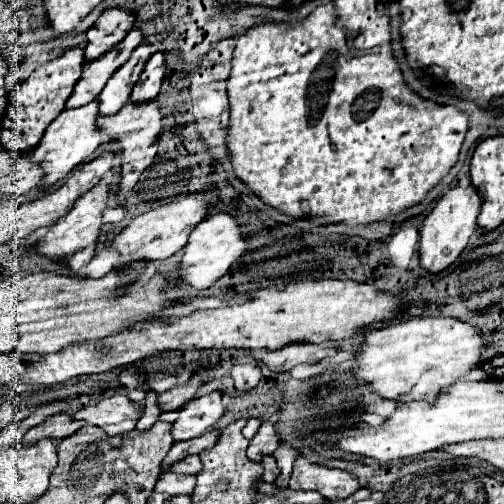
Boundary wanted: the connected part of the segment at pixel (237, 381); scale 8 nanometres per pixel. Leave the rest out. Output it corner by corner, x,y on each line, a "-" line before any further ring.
234,363
232,365
232,377
234,377
234,385
240,391
252,389
258,385
262,371
258,363

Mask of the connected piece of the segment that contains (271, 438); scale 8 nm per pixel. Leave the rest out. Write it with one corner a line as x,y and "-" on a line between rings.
262,421
258,433
248,445
248,459
260,461
264,455
272,455
278,445
280,445
280,439
276,433
276,425
270,421

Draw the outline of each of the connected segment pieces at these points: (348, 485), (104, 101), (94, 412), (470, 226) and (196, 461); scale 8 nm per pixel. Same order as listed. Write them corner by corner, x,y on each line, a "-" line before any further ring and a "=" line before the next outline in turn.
298,455
288,487
302,491
312,489
328,501
342,501
360,489
360,481
344,469
316,465
310,463
304,455
=
144,39
132,51
132,57
114,73
114,77
108,79
108,85
102,89
102,93
100,93
100,115
114,115
128,101
130,91
136,85
146,61
156,51
158,51
158,47
154,47
148,39
=
116,387
114,393
102,399
98,405
76,411
74,419
86,419
90,425
102,427
108,435
122,435
136,429
136,423
144,407
138,407
126,393
124,387
=
454,185
448,193
444,193
436,203
434,209
426,215
424,225
420,229
420,263
430,273
440,273
450,267
462,249
468,245
468,239
476,231
478,215
480,215
482,197
476,193
476,187
460,187
=
192,455
192,457
184,457
180,463
176,465
170,465
168,467
168,473
198,473
198,469
202,467
200,463
200,457
198,455

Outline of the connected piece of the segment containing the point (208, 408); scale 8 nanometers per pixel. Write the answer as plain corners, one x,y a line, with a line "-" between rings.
212,391
188,401
188,405
180,409
180,417
172,427
174,441
188,441
214,427
214,423
224,415
222,397
220,391

